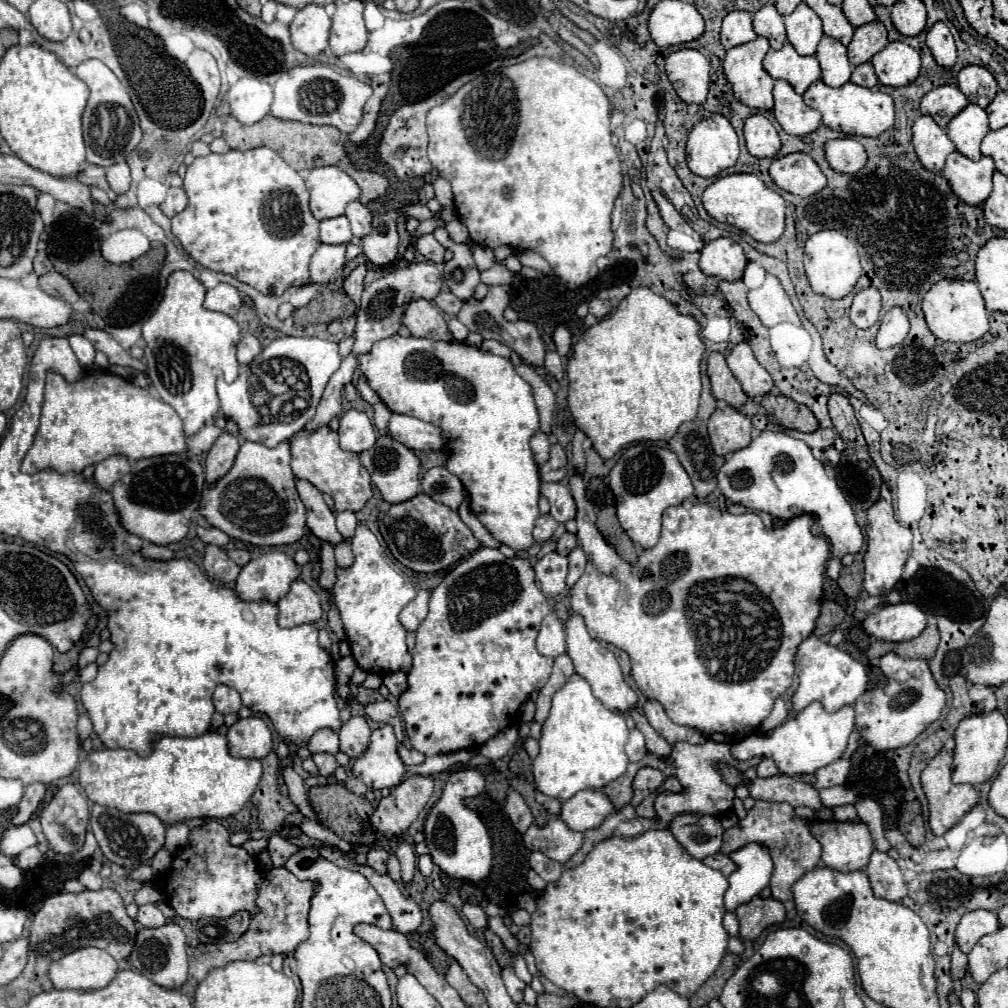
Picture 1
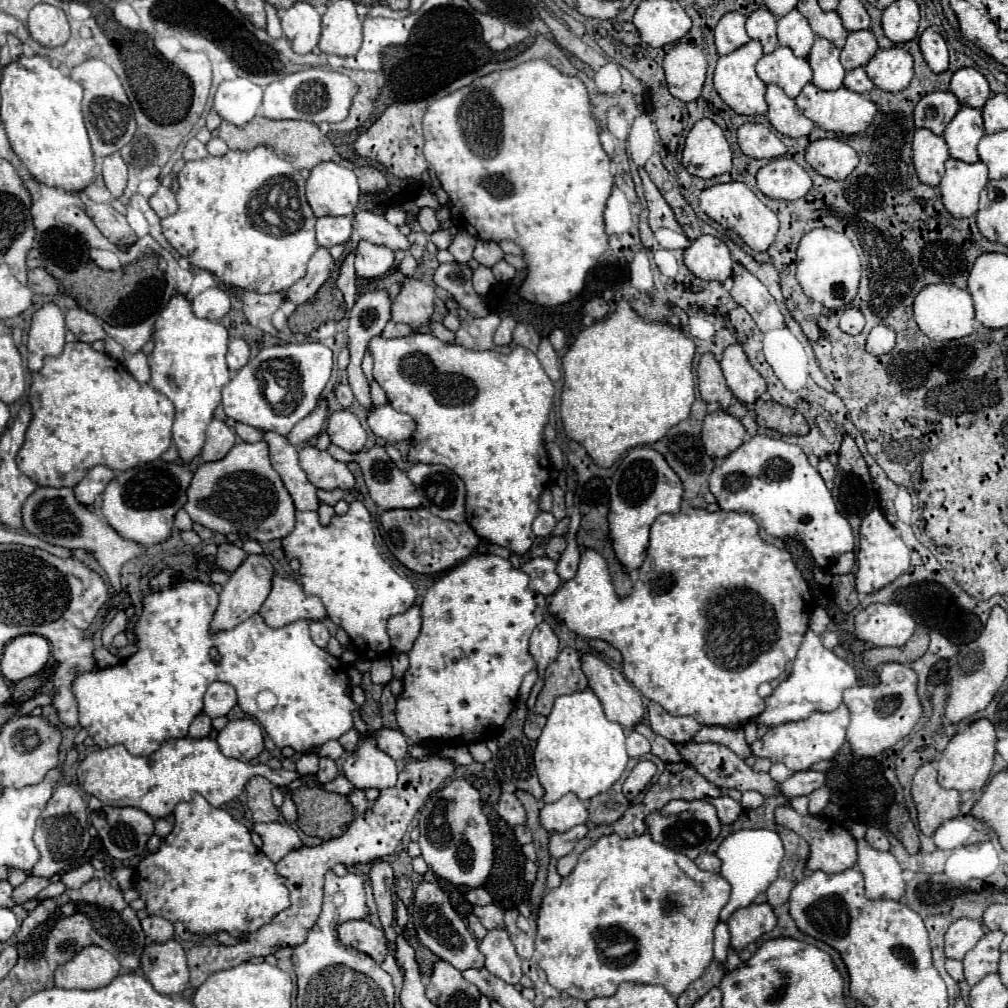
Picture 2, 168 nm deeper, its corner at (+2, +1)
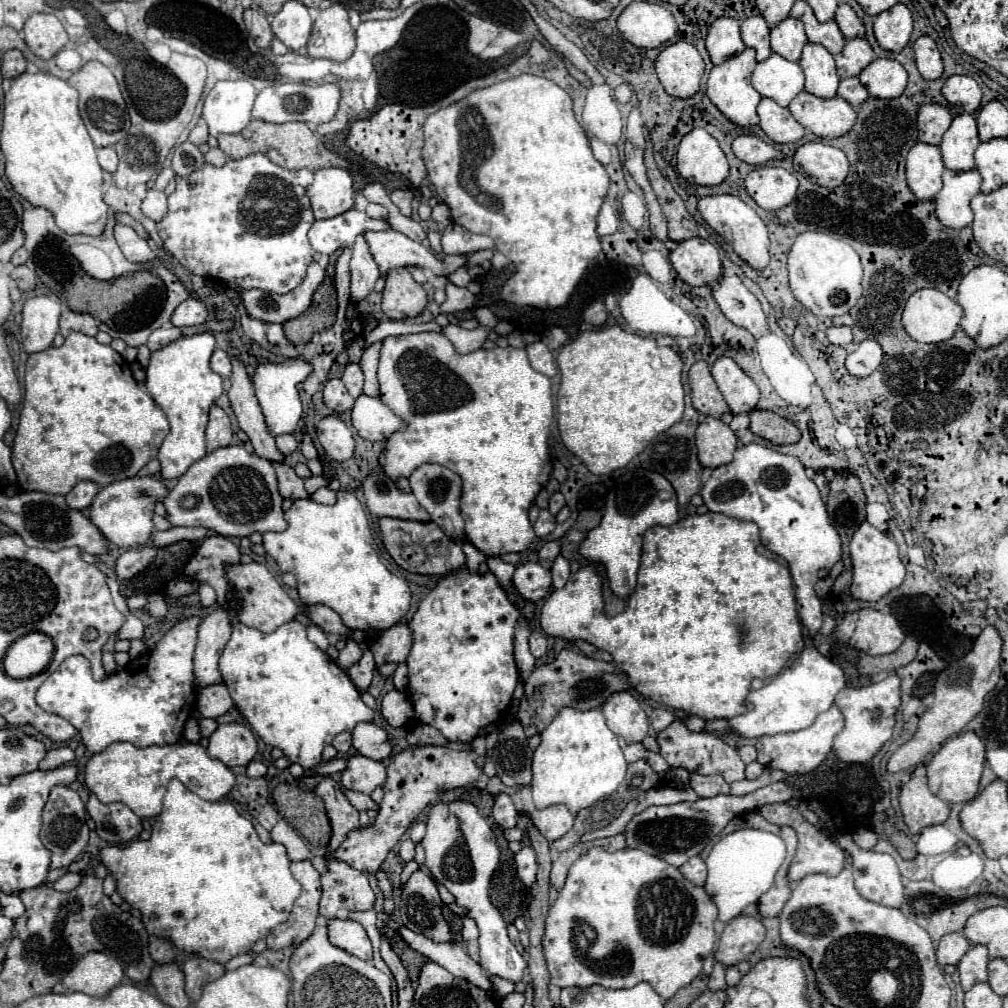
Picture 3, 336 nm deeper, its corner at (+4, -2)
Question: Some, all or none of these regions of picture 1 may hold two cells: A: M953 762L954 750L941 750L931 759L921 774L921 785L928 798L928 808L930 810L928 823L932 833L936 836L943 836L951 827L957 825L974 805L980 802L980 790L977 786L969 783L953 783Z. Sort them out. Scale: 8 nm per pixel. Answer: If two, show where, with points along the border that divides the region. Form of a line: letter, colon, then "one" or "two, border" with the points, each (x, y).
A: one

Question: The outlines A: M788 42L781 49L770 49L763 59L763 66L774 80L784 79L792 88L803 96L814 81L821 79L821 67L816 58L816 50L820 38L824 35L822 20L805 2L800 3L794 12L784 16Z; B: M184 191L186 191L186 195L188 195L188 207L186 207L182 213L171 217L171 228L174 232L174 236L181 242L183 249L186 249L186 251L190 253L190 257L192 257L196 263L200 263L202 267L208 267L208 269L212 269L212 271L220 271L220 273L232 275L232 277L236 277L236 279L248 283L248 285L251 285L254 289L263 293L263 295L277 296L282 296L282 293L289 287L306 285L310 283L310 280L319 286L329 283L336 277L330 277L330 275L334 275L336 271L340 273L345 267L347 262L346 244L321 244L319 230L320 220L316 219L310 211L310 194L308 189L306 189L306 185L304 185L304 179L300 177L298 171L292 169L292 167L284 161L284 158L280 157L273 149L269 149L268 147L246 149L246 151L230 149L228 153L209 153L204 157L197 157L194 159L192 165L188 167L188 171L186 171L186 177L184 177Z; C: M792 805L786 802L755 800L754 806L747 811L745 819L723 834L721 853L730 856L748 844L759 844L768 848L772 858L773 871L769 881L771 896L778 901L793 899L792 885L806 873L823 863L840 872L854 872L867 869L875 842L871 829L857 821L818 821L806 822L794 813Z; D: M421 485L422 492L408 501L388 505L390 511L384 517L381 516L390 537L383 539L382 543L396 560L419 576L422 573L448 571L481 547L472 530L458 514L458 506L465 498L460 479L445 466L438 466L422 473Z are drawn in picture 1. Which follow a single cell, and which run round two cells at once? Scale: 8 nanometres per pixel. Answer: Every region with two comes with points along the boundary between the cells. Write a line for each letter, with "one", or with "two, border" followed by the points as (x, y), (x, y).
A: two, border (788, 41), (800, 54), (814, 55)
B: two, border (321, 244), (309, 260), (308, 270), (311, 279)
C: two, border (808, 823), (809, 831), (821, 846), (820, 860), (822, 862)
D: two, border (422, 492), (429, 494), (435, 500), (456, 510)

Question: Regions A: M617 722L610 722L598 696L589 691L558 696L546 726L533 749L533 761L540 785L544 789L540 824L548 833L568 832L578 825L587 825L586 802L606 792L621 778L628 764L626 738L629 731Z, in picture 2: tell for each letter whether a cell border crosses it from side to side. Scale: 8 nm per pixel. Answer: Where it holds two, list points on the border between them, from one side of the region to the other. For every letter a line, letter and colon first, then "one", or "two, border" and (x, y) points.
A: two, border (585, 802), (573, 792), (569, 792), (555, 801), (542, 803)

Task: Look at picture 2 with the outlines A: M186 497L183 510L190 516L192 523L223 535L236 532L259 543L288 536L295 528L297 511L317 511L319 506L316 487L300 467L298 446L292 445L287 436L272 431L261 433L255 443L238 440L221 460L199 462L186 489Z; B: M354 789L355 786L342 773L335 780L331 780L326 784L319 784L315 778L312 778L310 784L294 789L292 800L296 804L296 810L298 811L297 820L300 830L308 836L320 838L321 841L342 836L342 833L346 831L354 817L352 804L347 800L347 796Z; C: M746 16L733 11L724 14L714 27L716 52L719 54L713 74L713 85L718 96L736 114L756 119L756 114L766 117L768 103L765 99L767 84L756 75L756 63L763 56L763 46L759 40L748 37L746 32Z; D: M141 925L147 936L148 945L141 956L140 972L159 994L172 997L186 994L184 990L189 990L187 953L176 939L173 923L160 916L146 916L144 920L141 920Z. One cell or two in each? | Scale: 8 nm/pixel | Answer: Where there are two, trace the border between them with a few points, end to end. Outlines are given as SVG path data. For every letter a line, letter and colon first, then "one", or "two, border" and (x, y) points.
A: two, border (260, 439), (265, 443), (269, 462), (289, 493), (296, 511)
B: two, border (310, 783), (328, 790), (346, 796)
C: two, border (750, 38), (740, 47), (736, 47), (732, 51), (719, 56)
D: two, border (175, 938), (170, 938), (163, 942), (148, 942)

